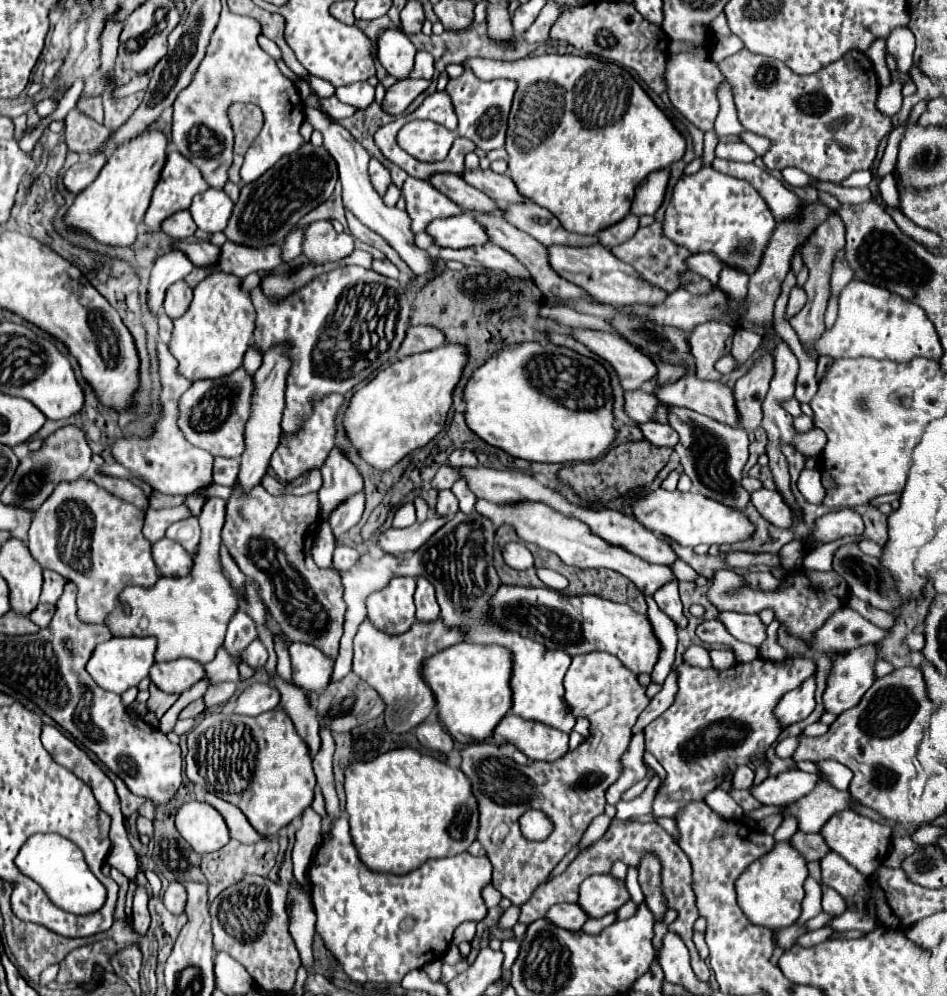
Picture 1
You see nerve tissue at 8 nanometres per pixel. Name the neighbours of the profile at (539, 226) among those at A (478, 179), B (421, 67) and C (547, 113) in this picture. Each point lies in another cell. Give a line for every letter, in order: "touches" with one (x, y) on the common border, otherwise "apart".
A: touches (511, 202)
B: apart
C: touches (558, 220)

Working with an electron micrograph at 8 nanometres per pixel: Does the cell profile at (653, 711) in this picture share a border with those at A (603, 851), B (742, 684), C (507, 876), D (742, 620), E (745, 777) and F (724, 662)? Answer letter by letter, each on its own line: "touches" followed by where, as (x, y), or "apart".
A: apart
B: touches (669, 706)
C: touches (638, 717)
D: apart
E: apart
F: apart

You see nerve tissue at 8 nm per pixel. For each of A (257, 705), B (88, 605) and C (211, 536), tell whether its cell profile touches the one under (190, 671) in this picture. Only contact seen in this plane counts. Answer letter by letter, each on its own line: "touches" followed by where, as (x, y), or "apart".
A: apart
B: apart
C: touches (181, 657)

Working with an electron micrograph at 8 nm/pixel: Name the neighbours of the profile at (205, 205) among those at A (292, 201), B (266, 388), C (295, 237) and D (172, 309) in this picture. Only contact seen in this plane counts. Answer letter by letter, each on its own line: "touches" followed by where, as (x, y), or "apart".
A: touches (229, 217)
B: apart
C: apart
D: apart

